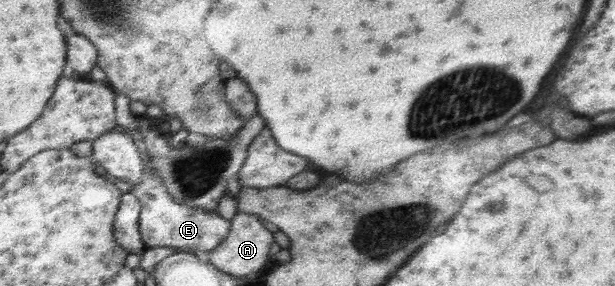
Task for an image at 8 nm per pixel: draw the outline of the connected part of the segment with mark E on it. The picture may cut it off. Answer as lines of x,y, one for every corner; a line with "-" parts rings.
145,167
141,183
133,189
132,195
139,198
142,208
139,214
138,230
145,248
173,247
176,251
195,256
204,256
215,249
229,233
230,221
218,212
206,212
177,203
163,185
163,179
155,175
153,168

